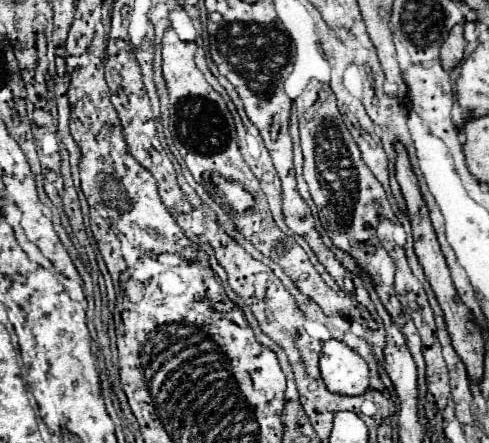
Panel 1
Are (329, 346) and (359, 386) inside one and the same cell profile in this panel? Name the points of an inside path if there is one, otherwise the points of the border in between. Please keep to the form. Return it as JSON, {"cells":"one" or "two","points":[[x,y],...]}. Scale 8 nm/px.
{"cells":"one","points":[[351,364]]}

